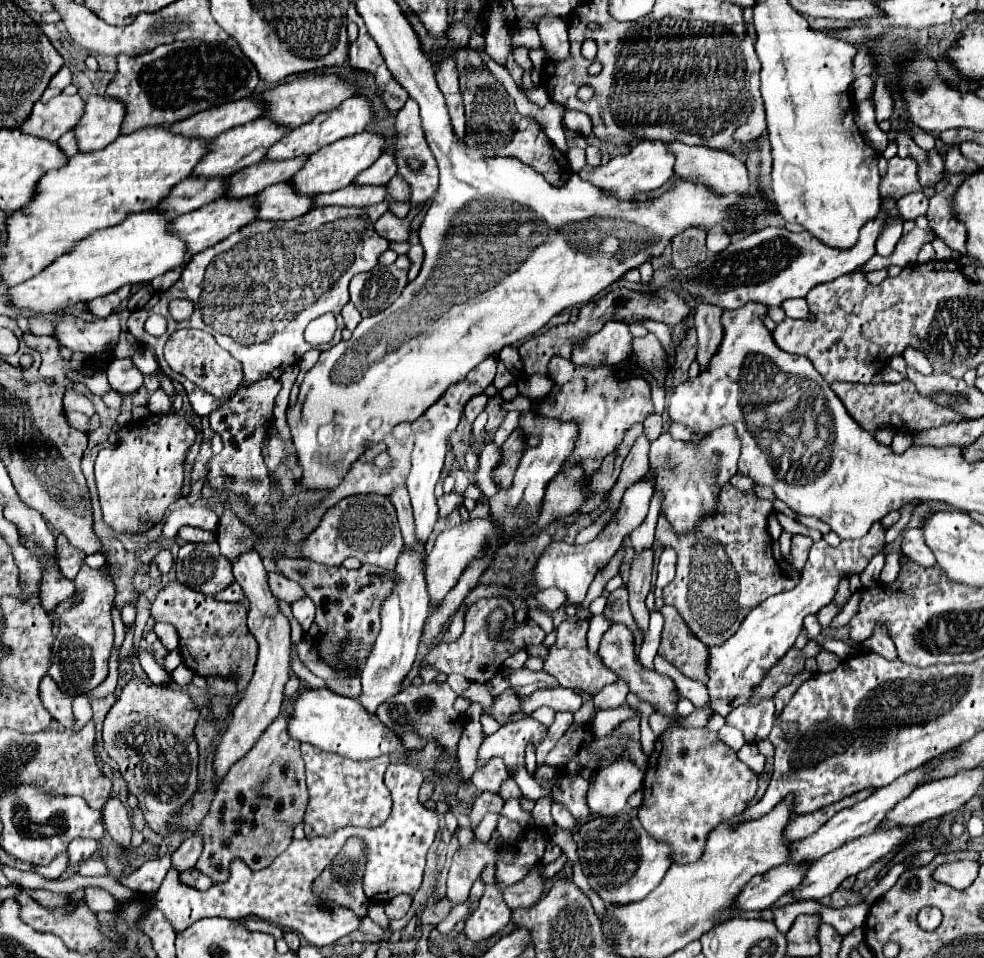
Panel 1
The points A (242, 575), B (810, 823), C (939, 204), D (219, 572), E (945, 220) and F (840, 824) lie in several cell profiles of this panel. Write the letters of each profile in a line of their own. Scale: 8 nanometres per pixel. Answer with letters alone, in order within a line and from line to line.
A
B
C E
D
F

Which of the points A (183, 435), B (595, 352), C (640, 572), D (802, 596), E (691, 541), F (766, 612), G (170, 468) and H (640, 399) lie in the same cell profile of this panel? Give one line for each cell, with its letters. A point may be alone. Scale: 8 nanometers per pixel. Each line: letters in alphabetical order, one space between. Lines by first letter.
A G
B
C
D F
E
H

